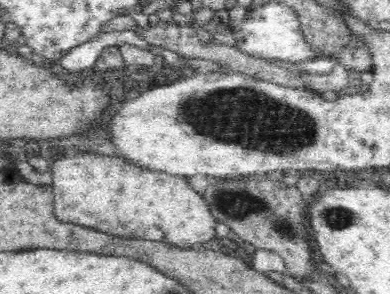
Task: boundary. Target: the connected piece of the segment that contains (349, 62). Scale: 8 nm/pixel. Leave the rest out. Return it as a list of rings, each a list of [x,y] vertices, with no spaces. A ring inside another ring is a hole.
[[[351,33],[348,44],[342,50],[332,51],[325,57],[333,58],[333,60],[337,60],[340,65],[360,73],[371,71],[373,67],[370,48],[366,45],[364,37],[360,37],[356,35],[356,33]]]

